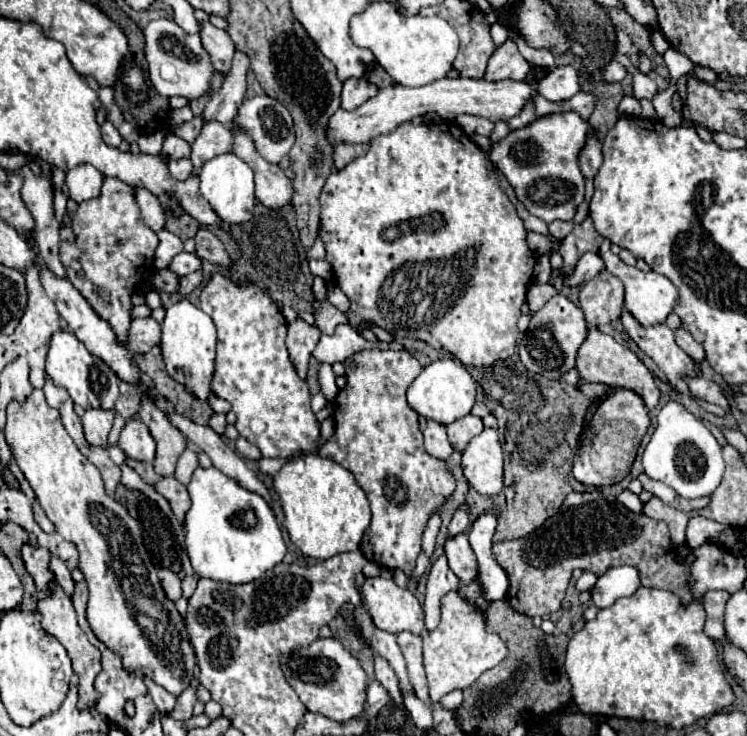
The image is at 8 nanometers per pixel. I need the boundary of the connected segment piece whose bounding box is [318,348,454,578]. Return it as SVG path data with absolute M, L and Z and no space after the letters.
M374 348L352 354L344 360L344 368L348 384L334 400L334 434L320 446L318 454L348 468L370 500L372 522L360 542L362 554L370 562L388 570L402 570L410 578L420 554L426 518L430 516L430 510L440 510L444 500L454 490L454 478L446 470L446 464L426 454L422 446L422 432L418 428L418 414L414 414L414 410L406 404L406 390L422 372L422 366L406 350Z

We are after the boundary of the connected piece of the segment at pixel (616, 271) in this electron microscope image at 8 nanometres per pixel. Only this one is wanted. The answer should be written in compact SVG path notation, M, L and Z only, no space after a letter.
M603 239L599 251L602 251L600 256L606 262L606 270L612 272L614 276L618 276L626 288L626 310L642 324L642 326L652 326L652 324L660 324L666 320L666 316L672 312L674 302L678 298L678 290L676 286L662 274L650 270L650 272L642 272L636 266L628 266L624 264L616 254L612 254L610 250L611 242L608 239Z

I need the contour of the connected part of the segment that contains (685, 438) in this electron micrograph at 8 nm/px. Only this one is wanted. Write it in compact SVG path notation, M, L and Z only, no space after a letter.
M668 400L658 416L656 428L644 448L642 466L648 478L672 486L682 498L712 496L724 474L724 458L720 444L700 418L684 408L680 400Z

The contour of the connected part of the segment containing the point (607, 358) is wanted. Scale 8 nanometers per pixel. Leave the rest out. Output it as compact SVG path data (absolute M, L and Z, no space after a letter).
M588 330L588 338L578 350L576 368L584 382L604 382L610 388L626 388L626 390L636 392L650 410L656 408L660 402L660 390L654 384L652 372L642 364L642 360L632 350L624 348L608 334L602 334L598 330Z

